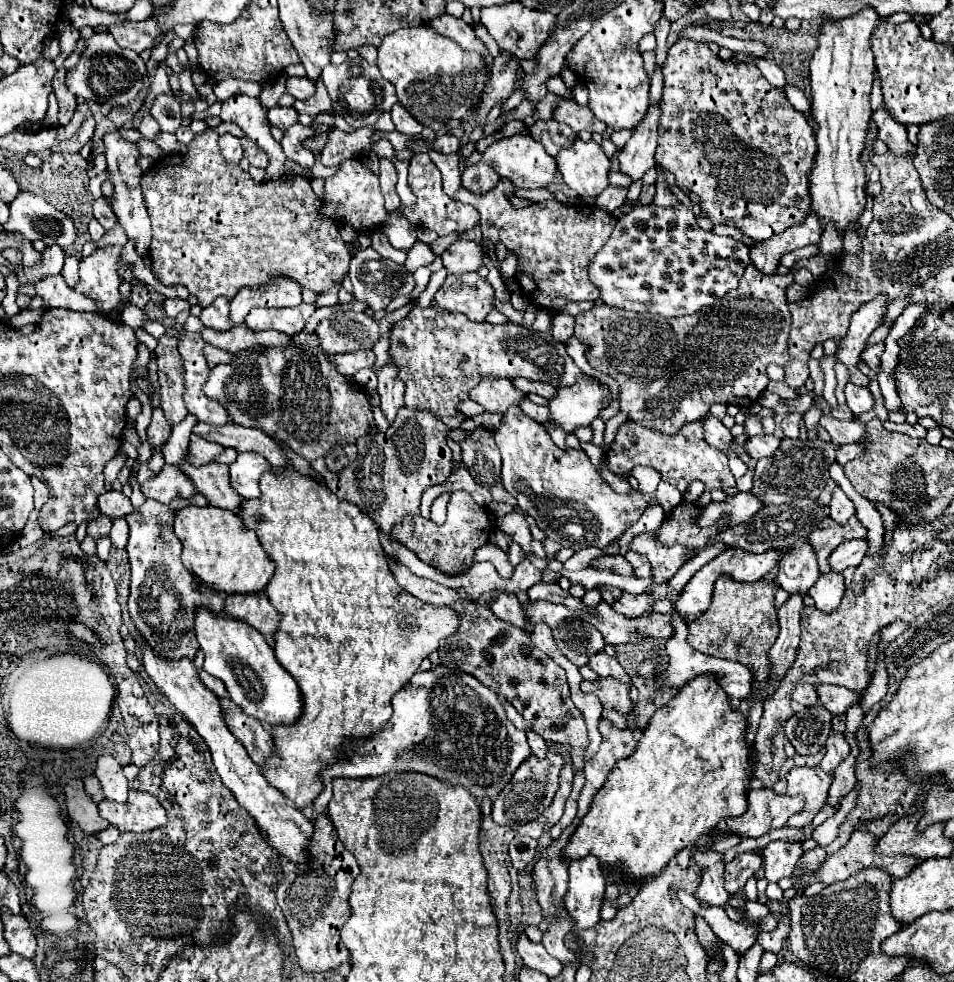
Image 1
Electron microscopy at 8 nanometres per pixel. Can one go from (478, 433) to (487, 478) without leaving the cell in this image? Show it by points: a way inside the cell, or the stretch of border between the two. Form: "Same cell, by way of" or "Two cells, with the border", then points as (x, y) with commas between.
Same cell, by way of (483, 471)

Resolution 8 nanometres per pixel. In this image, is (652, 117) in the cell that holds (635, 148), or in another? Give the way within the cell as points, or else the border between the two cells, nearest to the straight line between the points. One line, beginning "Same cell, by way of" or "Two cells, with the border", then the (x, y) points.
Same cell, by way of (644, 131)

